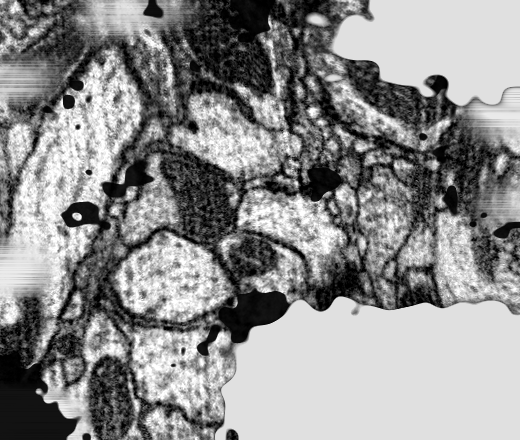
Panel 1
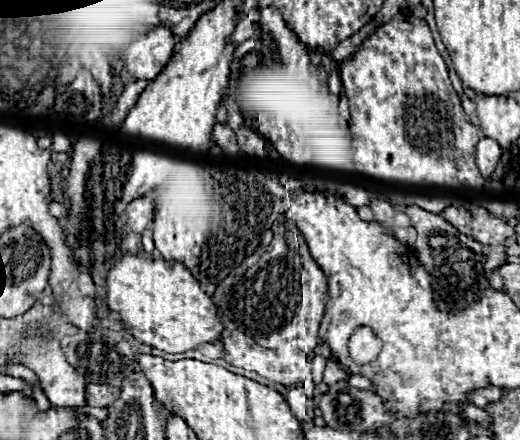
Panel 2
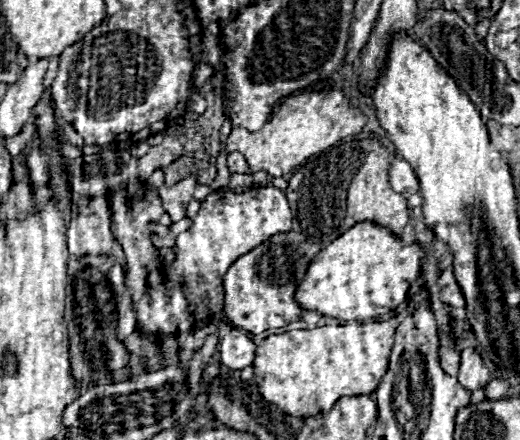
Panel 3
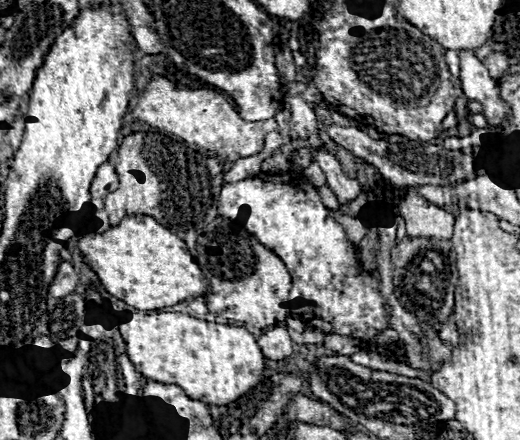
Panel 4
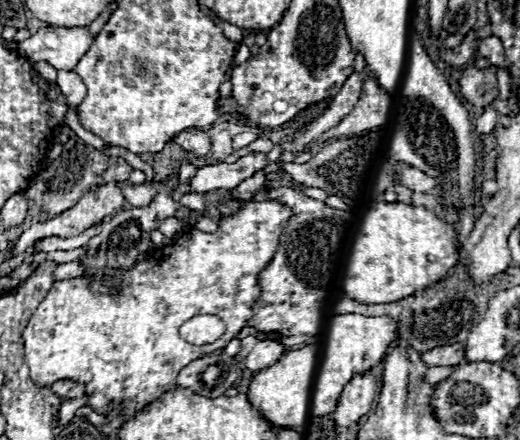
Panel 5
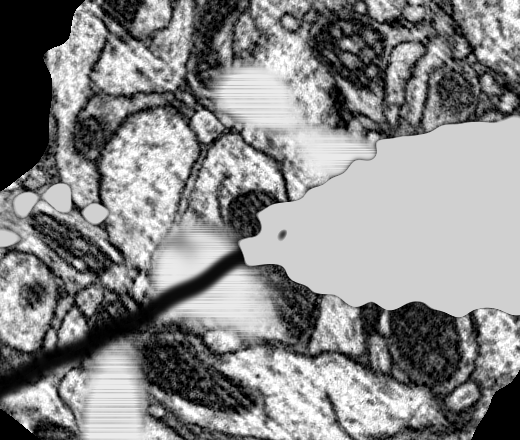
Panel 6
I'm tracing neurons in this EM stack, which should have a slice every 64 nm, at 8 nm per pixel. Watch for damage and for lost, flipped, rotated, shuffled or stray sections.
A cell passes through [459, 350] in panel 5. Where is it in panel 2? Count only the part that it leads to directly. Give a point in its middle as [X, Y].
[101, 395]

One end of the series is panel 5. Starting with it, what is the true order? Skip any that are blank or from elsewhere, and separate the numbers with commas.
5, 2, 6, 4, 3, 1

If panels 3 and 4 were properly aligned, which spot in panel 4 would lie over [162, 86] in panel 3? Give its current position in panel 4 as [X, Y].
[348, 78]

